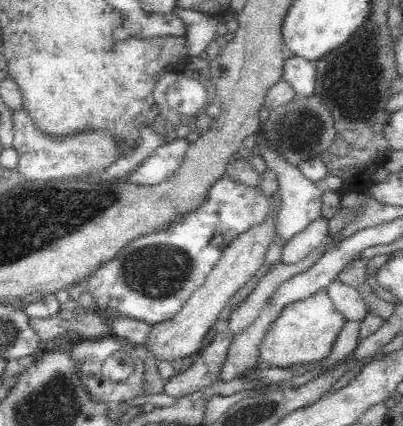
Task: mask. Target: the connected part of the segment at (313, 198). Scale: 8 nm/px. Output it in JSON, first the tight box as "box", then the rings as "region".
{"box":[256,142,322,240],"region":[[[260,142],[256,150],[261,154],[268,169],[274,170],[279,177],[280,194],[281,194],[281,208],[276,222],[276,229],[278,229],[278,236],[284,240],[290,240],[295,234],[298,234],[303,228],[306,228],[310,222],[316,220],[322,212],[322,193],[316,188],[298,167],[288,164],[283,158],[275,156],[272,152],[263,146]]]}

